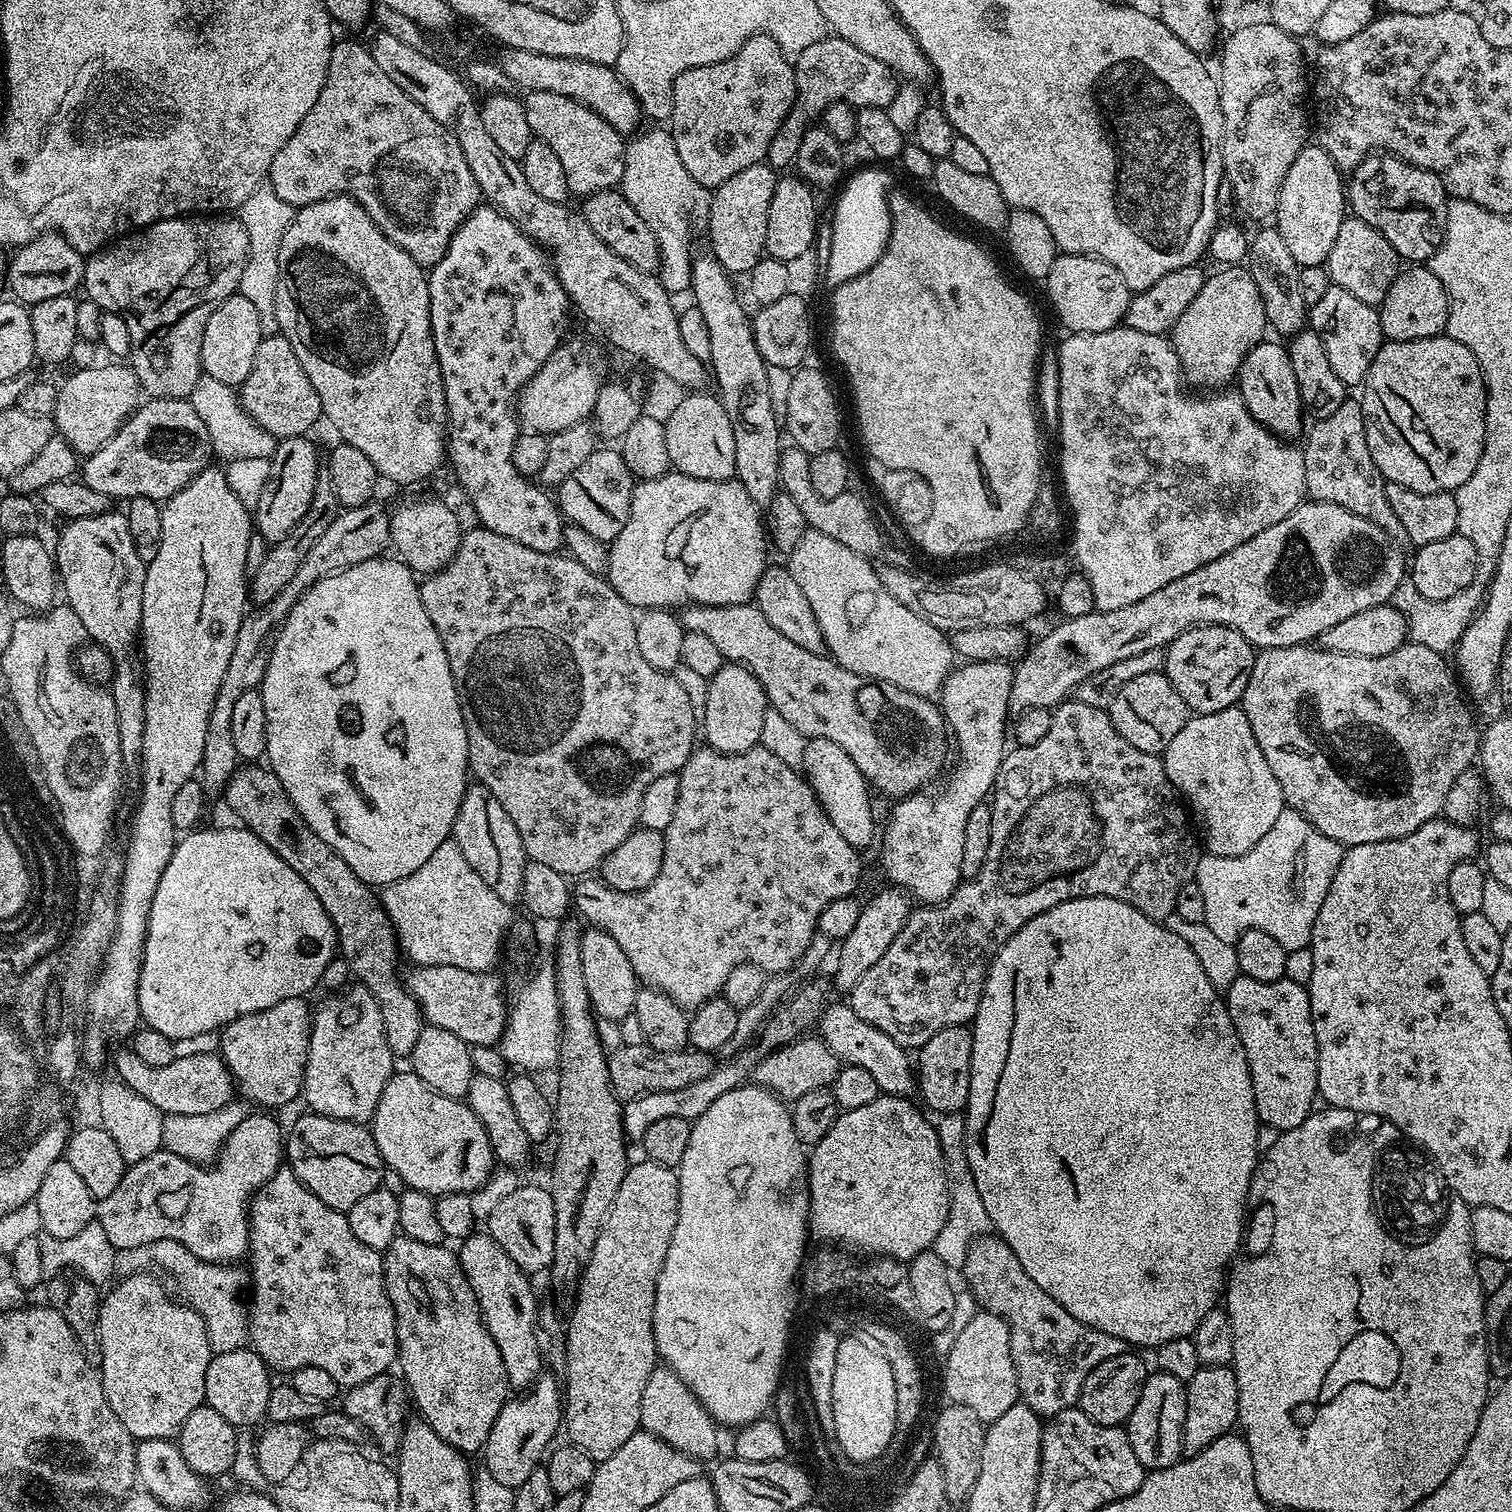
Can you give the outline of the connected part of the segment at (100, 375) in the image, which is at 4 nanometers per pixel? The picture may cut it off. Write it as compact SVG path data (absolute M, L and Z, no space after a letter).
M108 362L97 368L80 368L72 372L56 389L51 414L55 431L81 457L87 458L102 447L136 411L142 400L142 389L131 367L124 362Z

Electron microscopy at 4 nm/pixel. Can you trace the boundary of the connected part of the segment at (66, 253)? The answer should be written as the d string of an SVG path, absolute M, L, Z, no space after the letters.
M47 232L36 236L15 252L17 254L8 266L8 286L9 293L19 303L31 306L49 298L71 295L83 283L85 257L59 233Z

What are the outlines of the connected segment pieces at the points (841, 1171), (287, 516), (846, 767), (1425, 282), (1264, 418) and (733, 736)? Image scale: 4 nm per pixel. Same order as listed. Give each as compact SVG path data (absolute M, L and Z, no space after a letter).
M881 1094L866 1106L858 1106L858 1110L841 1111L837 1115L832 1129L811 1149L808 1156L808 1189L810 1190L810 1206L808 1207L808 1226L813 1237L829 1240L829 1245L849 1244L856 1252L869 1252L872 1258L891 1258L903 1262L911 1262L920 1252L931 1249L938 1237L938 1232L946 1222L949 1201L949 1176L944 1163L939 1134L933 1121L928 1121L918 1109L912 1105L911 1099L902 1096L886 1096Z
M307 435L303 436L285 436L276 445L276 453L270 460L270 478L262 486L262 494L258 498L258 506L254 510L254 528L255 531L264 539L265 545L271 546L280 544L298 522L310 510L310 498L314 498L314 486L316 479L322 475L322 460L316 457L316 448L308 441Z
M826 738L808 740L806 754L802 754L802 772L808 785L814 790L826 818L834 822L834 830L850 842L857 850L865 850L872 844L872 839L877 839L878 824L876 816L872 813L872 796L870 785L864 775L854 766L854 758L838 746L838 742L830 742Z
M1408 266L1390 286L1384 301L1378 305L1380 325L1388 340L1417 340L1439 336L1448 322L1448 295L1434 278L1431 267Z
M1265 338L1252 347L1242 358L1242 366L1236 373L1235 383L1240 384L1238 395L1244 399L1246 410L1266 430L1281 438L1296 438L1305 431L1306 413L1302 398L1298 394L1298 382L1294 379L1294 366L1290 366L1287 347L1283 343L1275 344L1271 338Z
M725 662L708 681L706 690L706 710L702 721L702 736L707 747L716 752L724 752L727 756L737 756L757 747L764 734L764 719L770 711L766 698L766 690L762 690L762 682L754 678L754 674L743 664Z

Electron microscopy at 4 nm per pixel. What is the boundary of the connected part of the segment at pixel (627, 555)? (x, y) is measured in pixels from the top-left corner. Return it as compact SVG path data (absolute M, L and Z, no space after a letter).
M670 470L662 478L641 480L633 487L630 518L608 550L606 579L633 610L683 610L689 604L738 606L755 597L758 582L770 564L768 552L761 505L746 494L739 480L699 480Z

